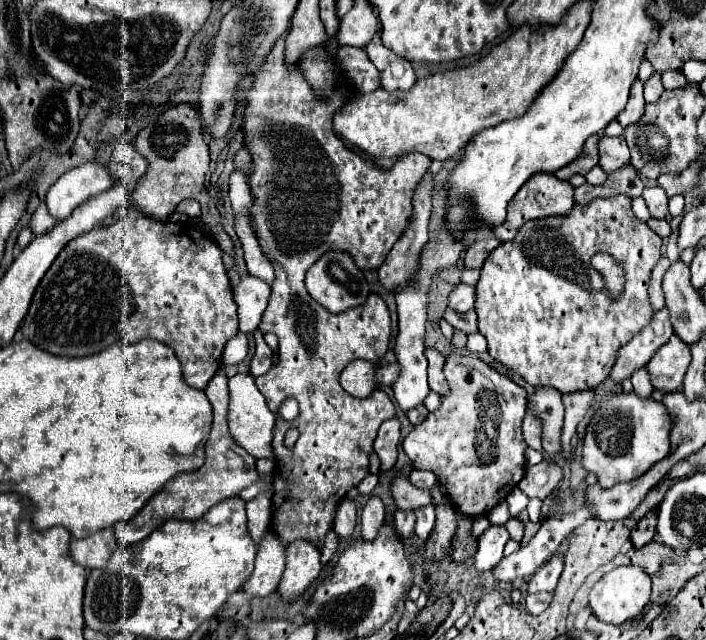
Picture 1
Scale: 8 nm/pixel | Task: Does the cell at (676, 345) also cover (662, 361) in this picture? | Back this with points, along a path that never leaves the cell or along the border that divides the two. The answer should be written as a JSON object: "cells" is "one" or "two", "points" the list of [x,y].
{"cells":"one","points":[[668,356]]}

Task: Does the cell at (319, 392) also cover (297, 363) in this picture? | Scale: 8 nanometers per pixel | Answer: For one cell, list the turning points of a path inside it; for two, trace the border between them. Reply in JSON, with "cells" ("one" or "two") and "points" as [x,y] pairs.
{"cells":"one","points":[[309,373]]}

